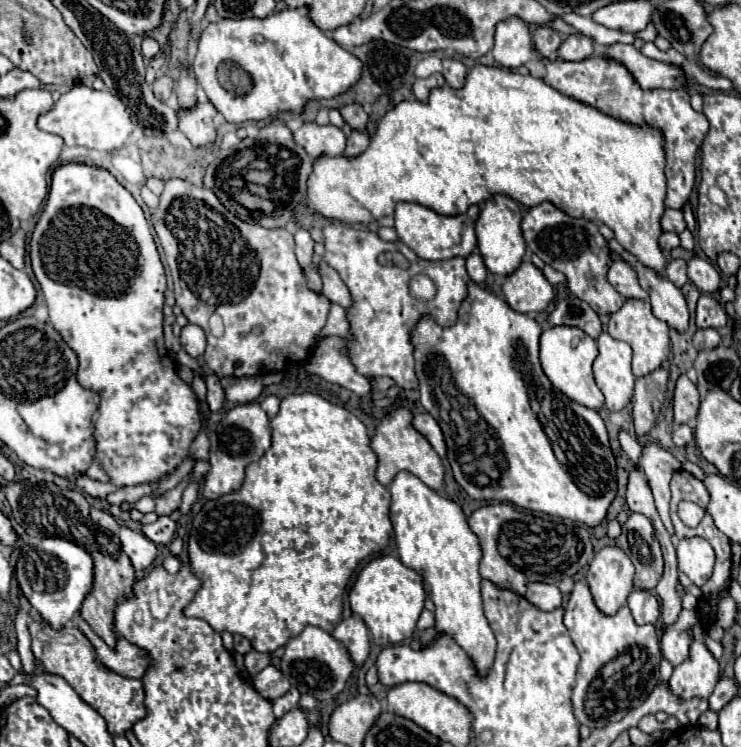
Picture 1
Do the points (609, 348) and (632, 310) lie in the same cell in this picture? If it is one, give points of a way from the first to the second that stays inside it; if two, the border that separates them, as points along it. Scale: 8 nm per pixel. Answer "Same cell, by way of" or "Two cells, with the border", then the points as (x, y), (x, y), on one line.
Two cells, with the border (605, 329), (612, 338), (627, 342), (632, 347), (633, 360), (631, 361), (631, 369), (637, 378)

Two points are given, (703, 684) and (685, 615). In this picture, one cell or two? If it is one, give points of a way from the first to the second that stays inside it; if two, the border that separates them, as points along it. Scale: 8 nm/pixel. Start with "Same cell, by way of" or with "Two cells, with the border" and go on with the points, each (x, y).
Two cells, with the border (675, 667), (682, 664), (684, 660), (688, 659), (691, 638)

